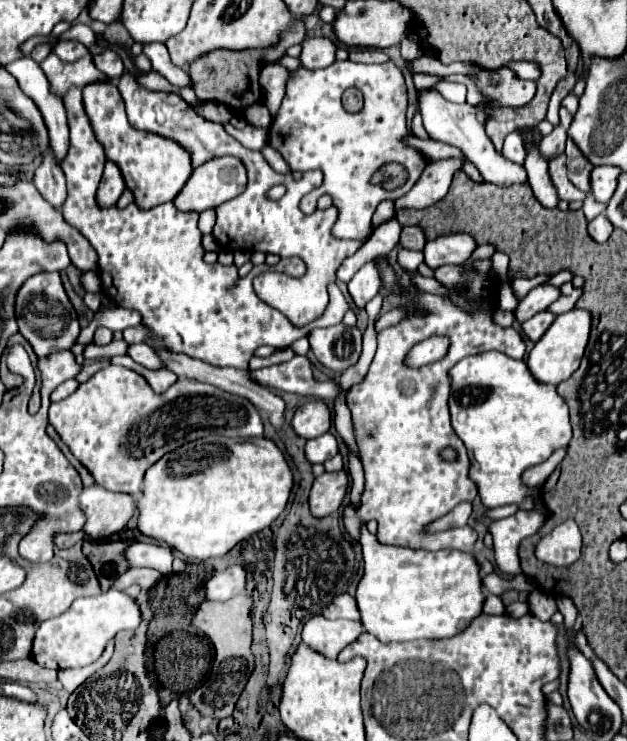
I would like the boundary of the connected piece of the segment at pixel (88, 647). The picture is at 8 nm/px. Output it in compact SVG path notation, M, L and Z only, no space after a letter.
M110 589L100 597L82 597L76 599L66 613L40 623L32 645L32 659L48 669L86 667L102 655L106 643L114 639L118 631L124 629L132 631L138 625L140 625L140 609L136 601L124 595L122 591Z

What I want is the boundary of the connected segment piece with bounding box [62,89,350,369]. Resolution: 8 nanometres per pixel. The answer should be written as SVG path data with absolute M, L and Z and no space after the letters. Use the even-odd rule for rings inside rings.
M82 89L68 91L62 101L70 125L70 149L62 165L68 183L68 199L62 207L62 215L96 249L104 293L120 307L138 309L142 313L142 323L164 337L164 341L148 341L150 345L166 345L172 351L186 353L216 367L248 369L256 347L270 345L274 349L286 349L312 329L332 327L342 321L350 307L336 283L328 285L329 303L322 317L308 327L292 327L284 315L268 307L254 293L252 279L268 271L268 265L254 267L248 277L242 279L234 265L204 263L198 213L178 213L172 203L162 203L148 211L140 211L134 203L126 209L100 209L94 195L100 183L100 169L104 169L104 149L92 135L92 127L84 115ZM132 227L142 227L142 231L132 233L136 231Z

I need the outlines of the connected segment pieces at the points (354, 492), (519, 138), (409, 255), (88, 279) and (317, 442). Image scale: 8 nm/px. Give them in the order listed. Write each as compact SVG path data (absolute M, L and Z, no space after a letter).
M348 449L348 473L350 473L350 501L356 505L364 487L364 471L358 455Z
M534 127L534 129L516 129L512 131L512 135L506 137L504 141L504 157L514 161L514 163L524 163L528 149L526 149L526 139L524 135L530 135L534 139L534 143L538 143L542 139L542 133Z
M400 247L398 249L398 265L404 269L404 271L416 271L418 269L418 265L424 261L424 255L420 253L420 251L408 251L408 249L404 249L404 247Z
M88 271L80 275L80 285L84 287L84 291L92 291L96 293L100 289L100 273L98 271Z
M326 433L322 437L306 441L304 453L306 453L306 459L310 463L324 463L326 459L330 459L338 453L338 441L332 433Z

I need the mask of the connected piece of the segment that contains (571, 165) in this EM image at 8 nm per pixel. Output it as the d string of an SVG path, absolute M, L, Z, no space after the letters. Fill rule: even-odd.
M568 139L566 143L566 157L568 157L568 179L584 193L590 193L588 191L588 175L592 171L592 163L580 153L580 149L572 143L572 139Z

